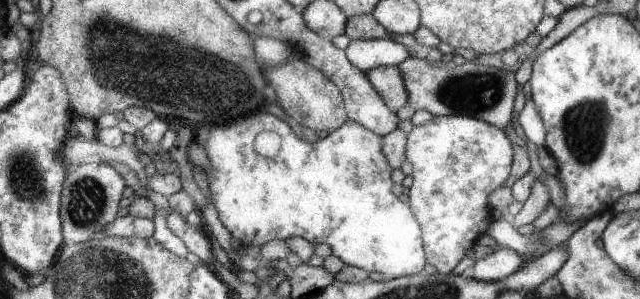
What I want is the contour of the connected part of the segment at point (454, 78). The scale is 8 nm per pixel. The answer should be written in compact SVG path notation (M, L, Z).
M418 57L406 59L399 69L410 93L411 107L434 113L434 116L474 117L500 129L511 123L511 111L517 84L514 71L478 63L454 65L446 61L430 62Z

